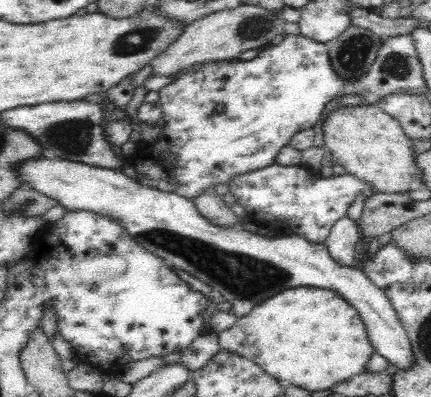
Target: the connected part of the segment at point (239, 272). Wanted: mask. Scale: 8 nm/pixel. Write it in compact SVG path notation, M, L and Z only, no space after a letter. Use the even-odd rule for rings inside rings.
M34 157L32 160L21 162L16 168L20 182L27 183L30 188L47 198L54 200L62 206L66 212L86 211L108 217L109 220L118 222L129 237L135 240L137 245L142 245L146 251L160 255L166 259L166 265L176 265L184 269L186 273L204 281L221 299L232 303L232 311L238 318L244 317L260 301L266 301L268 297L292 288L320 288L336 292L358 312L360 320L364 322L364 329L368 342L373 352L385 357L388 365L392 364L398 370L411 370L415 366L415 357L412 351L411 341L406 330L400 323L396 310L392 307L388 296L376 287L372 281L364 275L359 267L346 267L332 259L324 244L318 245L307 241L293 233L279 239L266 239L250 233L241 227L220 228L210 224L200 215L194 202L188 200L176 192L166 193L148 188L126 177L124 173L116 169L102 169L88 166L74 161L47 159L46 157Z

